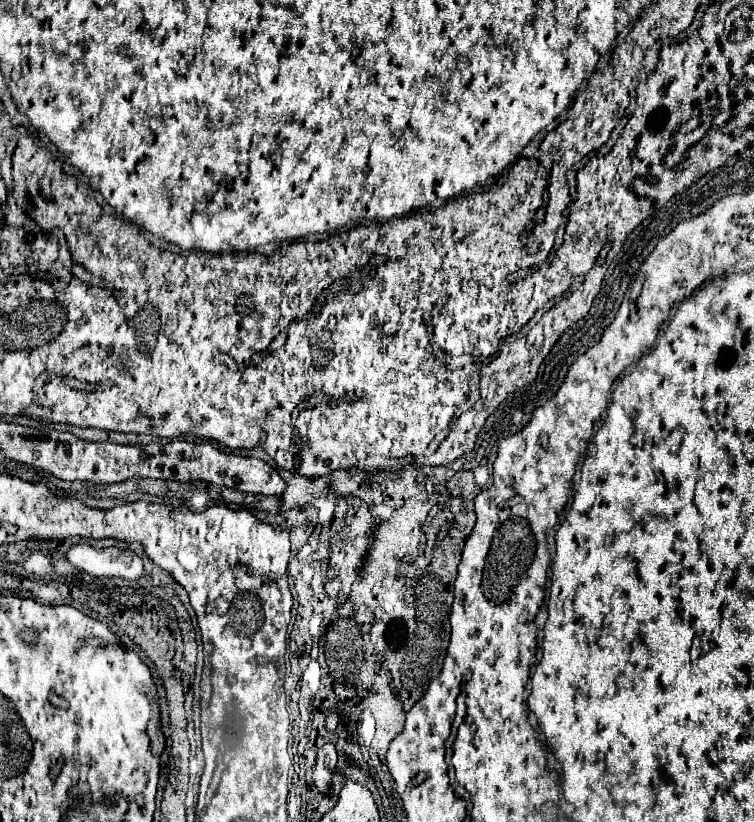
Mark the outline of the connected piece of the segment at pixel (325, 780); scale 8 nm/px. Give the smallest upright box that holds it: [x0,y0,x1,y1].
[313,742,337,794]

